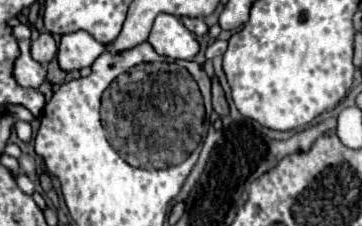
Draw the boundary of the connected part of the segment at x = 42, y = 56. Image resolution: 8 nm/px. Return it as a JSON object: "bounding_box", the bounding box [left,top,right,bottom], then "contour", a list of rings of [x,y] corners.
{"bounding_box":[32,32,58,64],"contour":[[[50,32],[40,34],[38,40],[32,42],[32,56],[40,64],[48,64],[56,56],[56,50],[58,50],[58,46],[56,46],[56,42],[54,42],[54,38],[52,38]]]}

